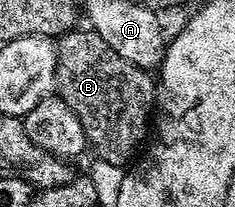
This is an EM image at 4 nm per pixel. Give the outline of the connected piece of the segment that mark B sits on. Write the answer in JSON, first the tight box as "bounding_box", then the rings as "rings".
{"bounding_box":[56,29,155,168],"rings":[[[74,29],[66,31],[56,40],[57,49],[57,82],[56,94],[79,117],[79,125],[83,125],[86,144],[93,147],[93,155],[103,161],[111,161],[111,165],[124,168],[129,158],[138,154],[137,146],[144,144],[145,130],[150,130],[151,116],[155,111],[155,79],[150,72],[141,67],[131,65],[131,61],[123,61],[103,37],[99,37],[92,29]]]}

